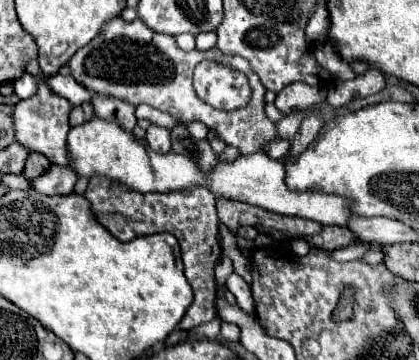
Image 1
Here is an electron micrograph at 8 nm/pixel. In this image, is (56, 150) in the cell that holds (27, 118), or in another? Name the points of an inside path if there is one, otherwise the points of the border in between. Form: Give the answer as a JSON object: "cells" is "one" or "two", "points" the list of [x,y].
{"cells":"one","points":[[27,132]]}

